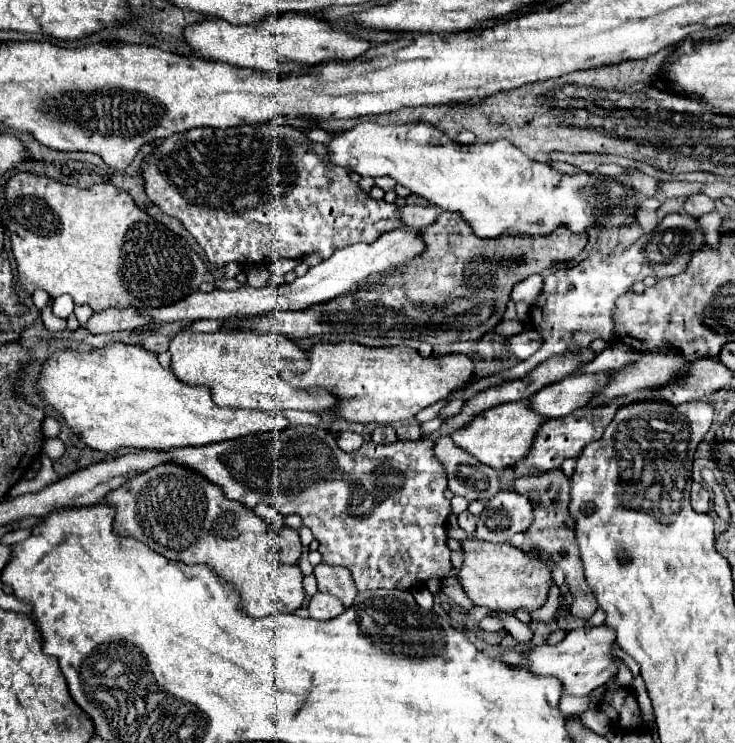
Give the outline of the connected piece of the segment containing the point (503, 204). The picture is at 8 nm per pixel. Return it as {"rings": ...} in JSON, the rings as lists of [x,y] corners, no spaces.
{"rings":[[[361,122],[351,130],[331,134],[331,144],[327,144],[327,158],[353,170],[361,176],[391,176],[397,184],[409,188],[413,194],[423,196],[427,202],[441,206],[449,212],[459,212],[471,224],[473,232],[481,238],[495,238],[501,234],[549,234],[559,224],[569,226],[573,232],[583,232],[589,226],[625,226],[631,222],[629,214],[635,212],[635,196],[629,196],[617,182],[601,182],[593,174],[567,176],[553,170],[547,164],[529,160],[519,148],[507,140],[497,140],[493,144],[459,144],[453,142],[445,132],[429,122],[413,122],[405,126],[379,126],[371,122]]]}

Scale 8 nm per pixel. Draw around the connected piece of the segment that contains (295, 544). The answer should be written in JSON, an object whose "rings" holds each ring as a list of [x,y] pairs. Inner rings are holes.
{"rings":[[[281,528],[275,536],[277,546],[279,546],[279,560],[285,564],[297,564],[299,556],[301,556],[301,542],[299,542],[299,534],[291,528]]]}

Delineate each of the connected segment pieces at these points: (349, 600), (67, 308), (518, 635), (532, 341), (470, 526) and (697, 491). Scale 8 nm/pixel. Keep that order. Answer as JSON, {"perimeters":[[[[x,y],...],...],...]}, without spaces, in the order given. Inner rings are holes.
{"perimeters":[[[[319,564],[319,566],[315,566],[313,574],[319,582],[319,592],[337,596],[345,608],[349,608],[353,604],[357,592],[355,592],[355,584],[351,580],[351,572],[347,572],[347,568]]],[[[63,294],[63,296],[55,298],[55,302],[53,302],[53,314],[57,318],[67,318],[71,312],[73,312],[73,300],[71,300],[71,296]]],[[[493,612],[493,614],[489,614],[491,618],[495,618],[495,620],[499,620],[501,624],[503,624],[503,630],[507,630],[517,642],[529,642],[531,640],[531,630],[529,630],[529,626],[527,624],[523,624],[517,616],[513,616],[513,614],[505,614],[505,612]]],[[[523,330],[515,336],[509,336],[505,346],[519,360],[527,360],[529,356],[533,356],[539,350],[539,336],[535,330]]],[[[461,512],[459,514],[459,526],[471,536],[475,532],[475,526],[477,526],[477,516],[473,516],[471,512]]],[[[693,482],[693,488],[691,488],[691,506],[695,512],[701,512],[701,514],[707,514],[709,512],[709,502],[711,502],[711,496],[705,488],[701,488],[701,484]]]]}

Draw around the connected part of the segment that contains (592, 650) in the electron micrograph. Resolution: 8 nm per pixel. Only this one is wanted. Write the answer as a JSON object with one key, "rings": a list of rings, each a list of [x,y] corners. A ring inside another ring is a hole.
{"rings":[[[583,626],[577,630],[571,630],[565,640],[557,646],[531,646],[527,652],[523,652],[527,660],[527,670],[535,676],[555,676],[561,680],[563,694],[571,696],[587,696],[591,690],[603,686],[613,674],[617,674],[617,666],[611,662],[615,656],[611,652],[613,644],[613,632],[605,626]]]}

